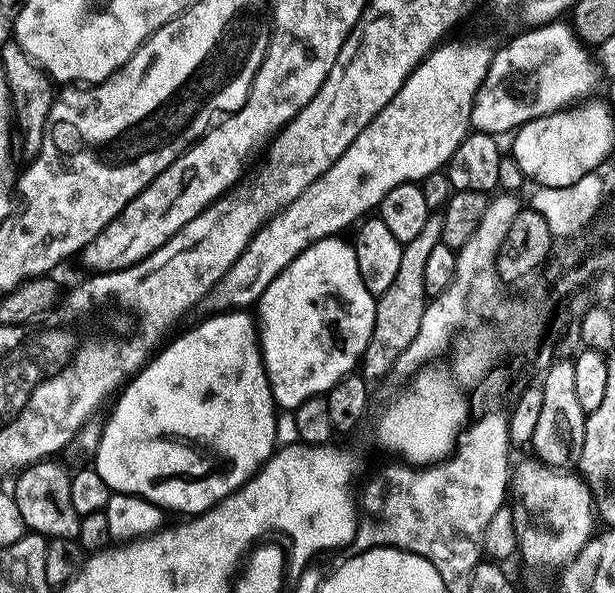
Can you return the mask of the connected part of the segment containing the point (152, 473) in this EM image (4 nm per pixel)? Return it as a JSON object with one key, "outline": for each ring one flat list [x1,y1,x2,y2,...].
{"outline":[[229,311,208,315,201,325,186,330,181,337,174,338,168,346,166,345,123,386,122,392,115,398,116,406,113,407,112,414,109,415,108,422,104,425,104,434,101,435,100,443,96,447,94,467,98,471,98,475,102,475,102,479,106,479,106,483,113,493,138,495,165,511,173,509,176,513,184,513,180,515,205,513,207,509,213,509,219,501,229,497,235,489,245,485,268,462,268,458,277,448,276,414,278,406,276,400,272,398,268,376,264,370,264,360,260,358,258,325,251,312]]}

